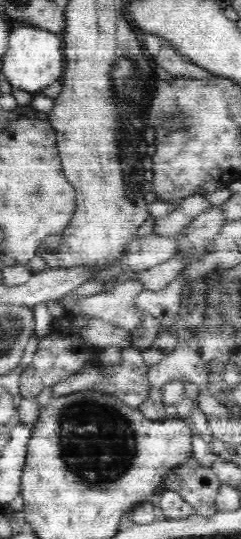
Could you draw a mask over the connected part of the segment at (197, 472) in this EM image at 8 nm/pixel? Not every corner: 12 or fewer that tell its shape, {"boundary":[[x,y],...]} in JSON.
{"boundary":[[194,458],[173,468],[163,489],[199,517],[217,513],[222,484]]}

